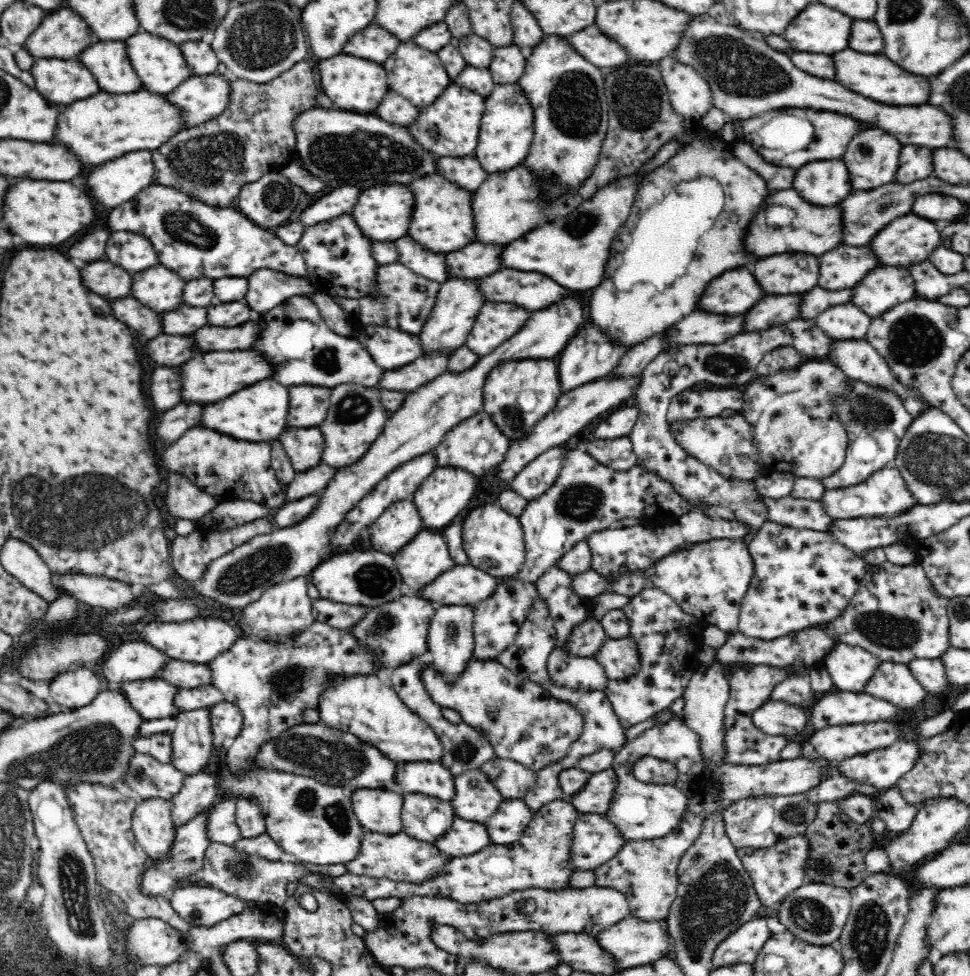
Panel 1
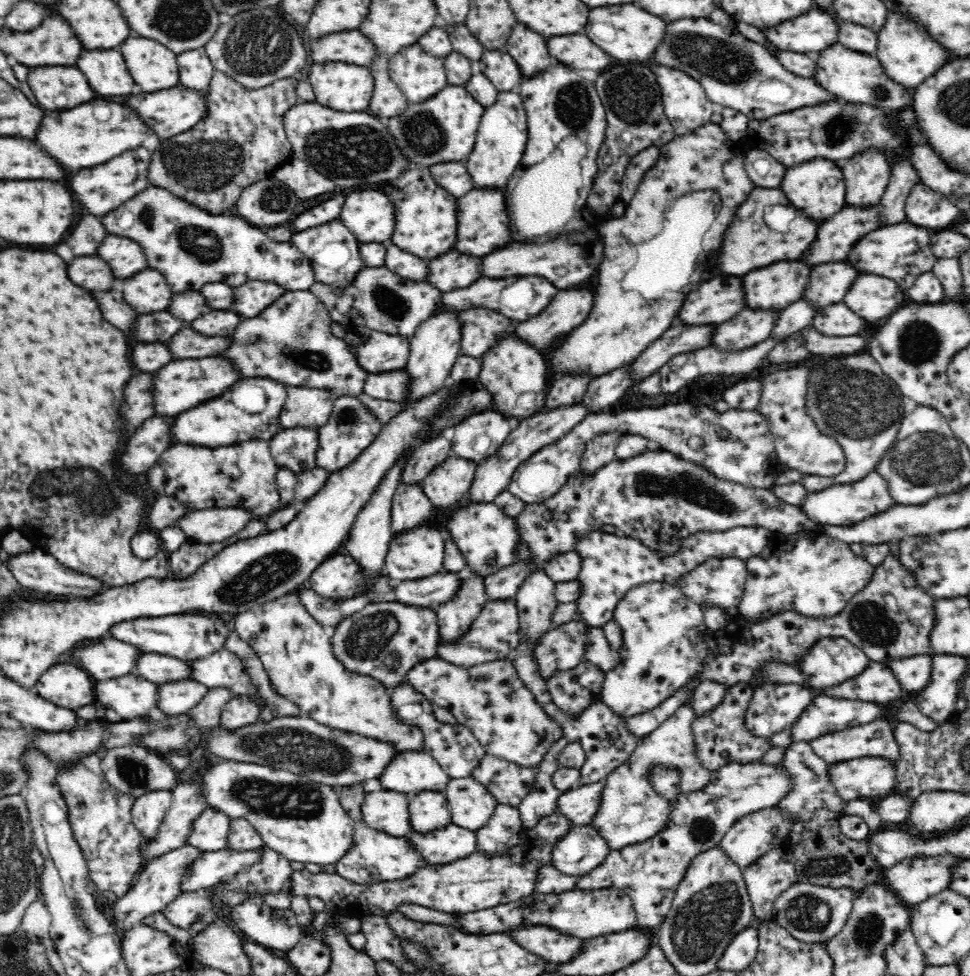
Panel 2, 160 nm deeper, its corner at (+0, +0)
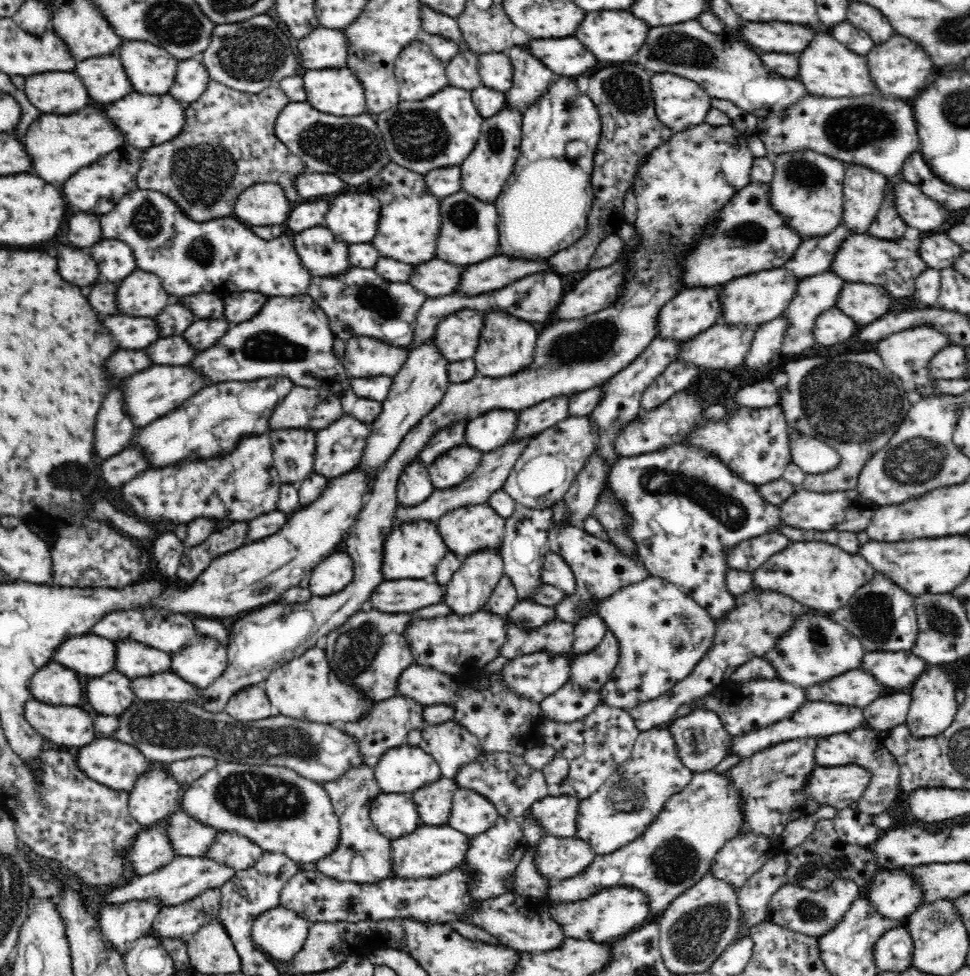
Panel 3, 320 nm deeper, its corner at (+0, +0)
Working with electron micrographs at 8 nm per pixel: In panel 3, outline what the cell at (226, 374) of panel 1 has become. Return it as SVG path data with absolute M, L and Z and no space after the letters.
M190 365L150 366L144 372L138 372L138 374L130 376L126 382L122 382L124 410L132 418L134 426L146 426L150 422L154 422L156 418L181 406L186 398L191 398L194 396L194 392L204 388L206 382L208 380L198 376Z

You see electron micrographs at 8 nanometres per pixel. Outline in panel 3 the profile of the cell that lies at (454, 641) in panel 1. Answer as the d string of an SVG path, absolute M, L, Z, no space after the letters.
M500 546L482 548L462 559L460 568L452 575L450 582L444 587L443 601L456 614L472 614L488 602L492 591L498 586L500 579L506 575Z

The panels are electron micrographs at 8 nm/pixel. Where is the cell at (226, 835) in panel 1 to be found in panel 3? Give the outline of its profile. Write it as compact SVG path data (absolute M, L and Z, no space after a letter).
M180 810L170 814L165 821L168 843L172 845L175 856L204 857L212 840L219 833L216 829L192 818Z

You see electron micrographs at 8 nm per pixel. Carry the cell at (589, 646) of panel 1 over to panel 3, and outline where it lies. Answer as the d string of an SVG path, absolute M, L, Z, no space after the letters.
M540 651L524 656L513 658L504 665L499 676L504 685L508 685L512 693L518 697L524 697L539 704L547 696L554 694L563 684L566 684L570 675L570 657L566 655L556 657L550 653Z

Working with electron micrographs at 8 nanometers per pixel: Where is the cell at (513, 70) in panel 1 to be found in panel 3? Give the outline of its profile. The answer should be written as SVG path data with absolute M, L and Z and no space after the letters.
M488 53L477 57L482 85L502 94L510 90L513 64L507 53Z

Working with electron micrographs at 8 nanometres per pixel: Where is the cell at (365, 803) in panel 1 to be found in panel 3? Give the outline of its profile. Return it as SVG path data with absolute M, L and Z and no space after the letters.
M380 793L372 801L369 815L378 832L391 841L422 825L416 803L409 793Z

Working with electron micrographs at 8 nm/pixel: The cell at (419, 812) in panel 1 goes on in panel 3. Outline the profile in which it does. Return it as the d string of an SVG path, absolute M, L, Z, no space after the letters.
M440 776L438 780L410 794L416 803L422 825L448 824L456 789L453 778Z

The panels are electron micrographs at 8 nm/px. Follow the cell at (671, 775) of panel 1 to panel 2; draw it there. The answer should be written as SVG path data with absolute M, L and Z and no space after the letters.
M738 762L719 768L704 788L694 792L682 792L678 772L661 765L653 768L650 782L670 805L666 828L644 842L611 850L594 871L578 877L575 890L616 888L624 891L632 899L638 927L653 931L660 927L669 914L676 890L682 884L690 864L694 864L700 854L718 847L737 820L776 806L784 794L788 794L792 783L788 774L774 765Z

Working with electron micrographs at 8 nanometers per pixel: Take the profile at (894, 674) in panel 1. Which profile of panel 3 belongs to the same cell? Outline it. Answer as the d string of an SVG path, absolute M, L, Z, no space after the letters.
M862 670L846 672L828 682L813 684L806 690L808 700L828 700L834 704L866 708L878 696L887 694L885 686Z

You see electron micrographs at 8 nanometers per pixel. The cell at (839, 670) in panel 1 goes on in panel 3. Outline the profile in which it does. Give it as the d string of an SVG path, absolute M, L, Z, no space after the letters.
M809 607L802 610L772 647L762 658L773 666L776 678L802 688L858 668L865 654L860 639L848 632L844 625L832 620L830 613Z

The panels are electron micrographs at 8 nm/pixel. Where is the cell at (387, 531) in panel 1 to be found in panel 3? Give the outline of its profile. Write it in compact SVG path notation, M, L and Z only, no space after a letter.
M419 456L404 466L397 486L397 501L400 504L414 506L418 502L424 502L434 492L427 466Z

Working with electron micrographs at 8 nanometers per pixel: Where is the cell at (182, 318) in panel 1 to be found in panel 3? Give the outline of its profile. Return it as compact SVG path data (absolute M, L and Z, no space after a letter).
M106 316L102 324L108 328L116 344L124 350L146 348L160 338L158 326L152 318L132 318L132 316Z

